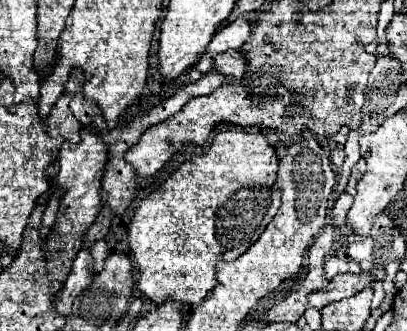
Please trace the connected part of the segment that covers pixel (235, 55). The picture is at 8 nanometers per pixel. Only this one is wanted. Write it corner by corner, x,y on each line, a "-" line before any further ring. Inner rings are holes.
227,50
223,54
217,54
215,66
221,70
221,74
233,78
243,78
247,72
247,60
243,60
241,50

